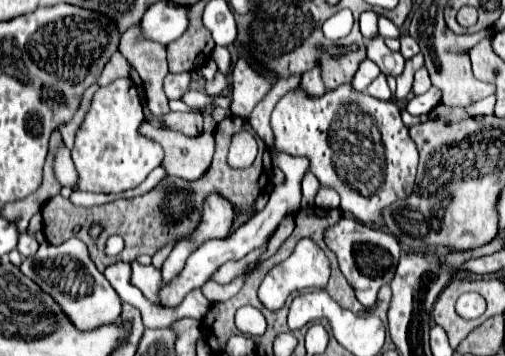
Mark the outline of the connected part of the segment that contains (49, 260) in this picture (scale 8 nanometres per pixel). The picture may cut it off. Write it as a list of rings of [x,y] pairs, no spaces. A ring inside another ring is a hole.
[[[72,237],[62,245],[50,245],[44,241],[36,255],[22,261],[20,271],[48,291],[64,307],[64,313],[72,319],[72,323],[76,323],[76,327],[80,327],[80,331],[90,331],[116,321],[122,313],[122,299],[94,263],[88,257],[80,257],[80,245],[84,243],[78,237]]]

